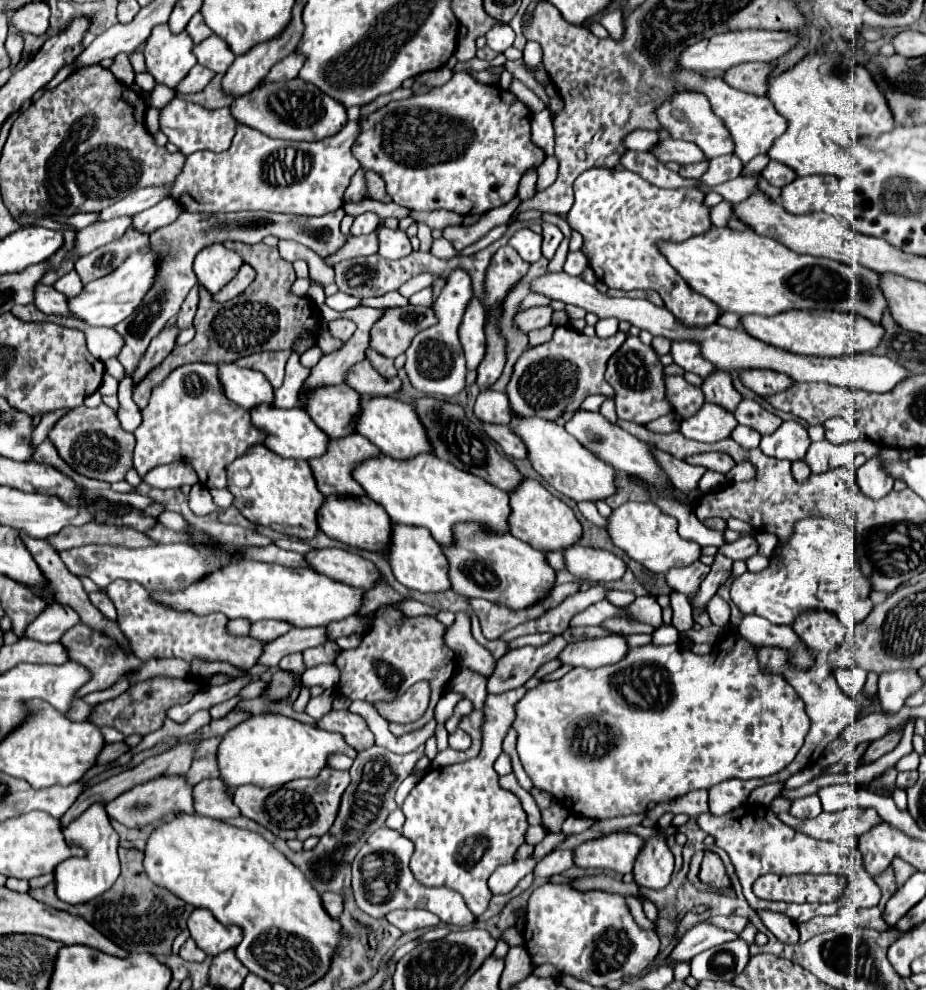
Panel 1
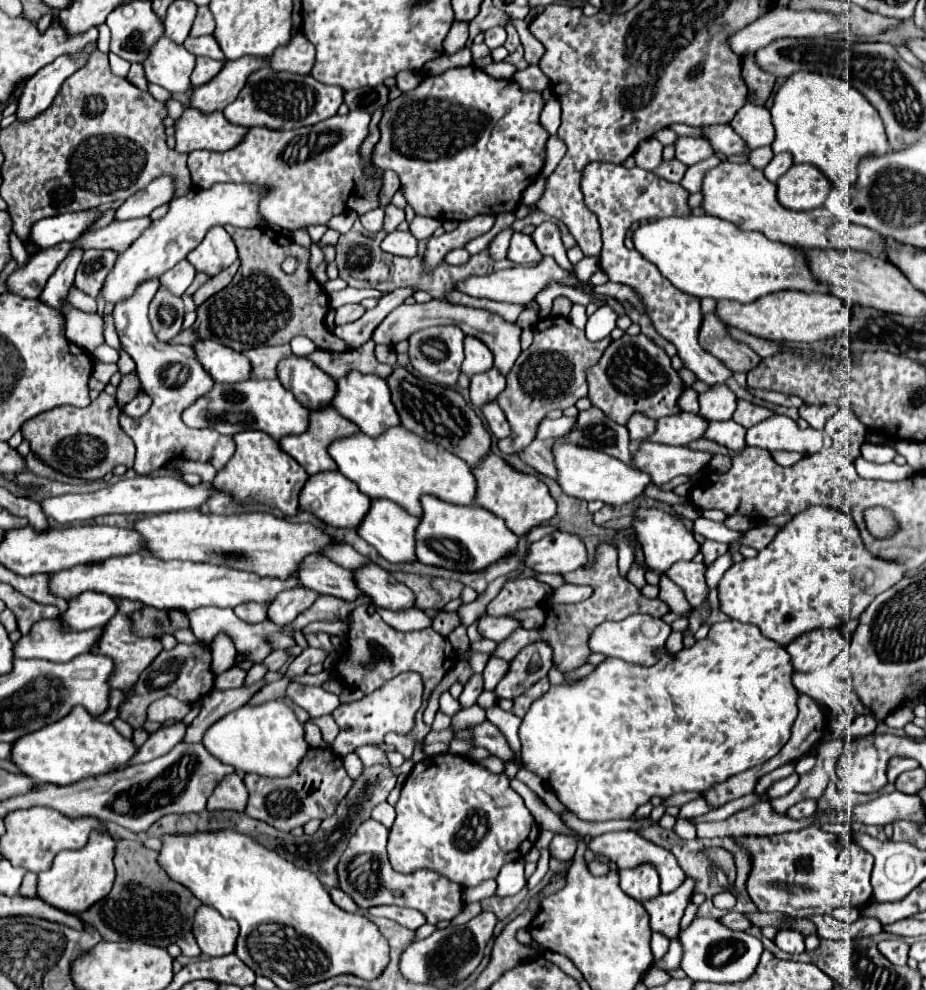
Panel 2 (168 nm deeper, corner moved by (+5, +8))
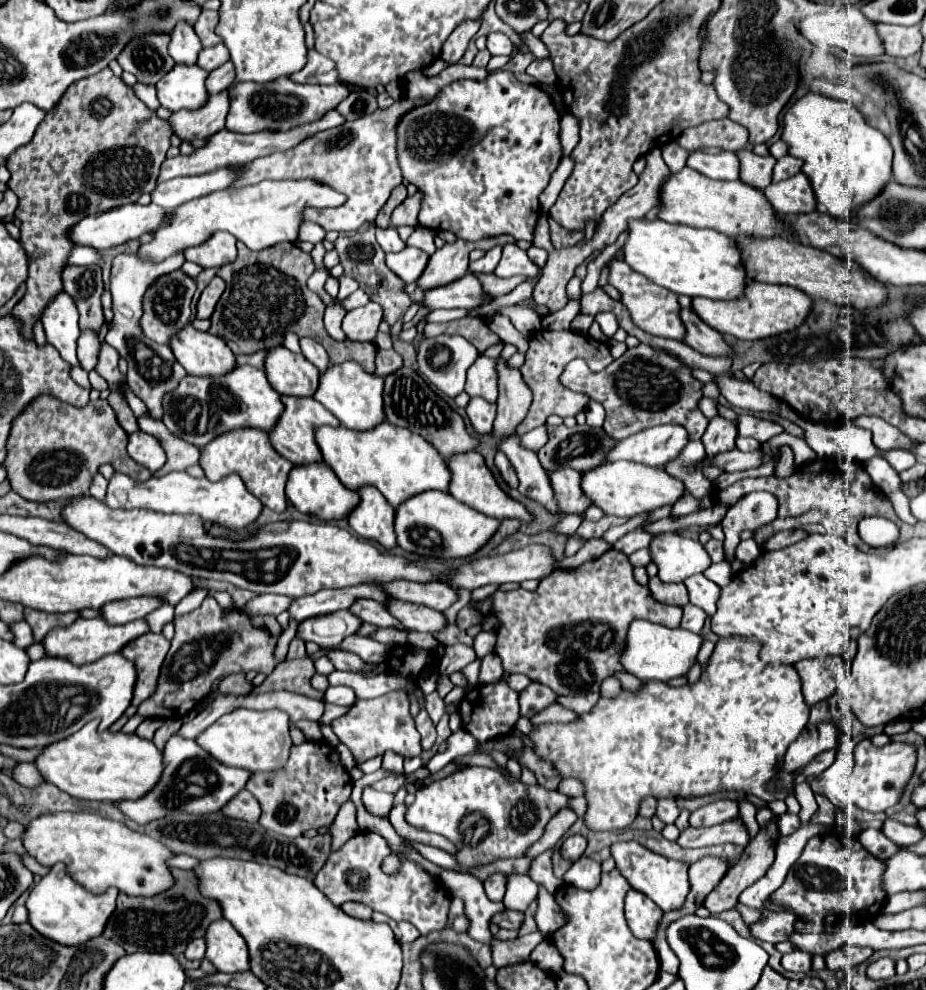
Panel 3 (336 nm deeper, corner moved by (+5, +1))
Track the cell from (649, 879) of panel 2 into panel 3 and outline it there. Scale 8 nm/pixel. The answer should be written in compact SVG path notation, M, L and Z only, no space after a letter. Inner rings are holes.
M631 889L625 897L627 907L627 923L631 925L631 931L637 939L655 941L655 931L659 929L659 921L663 917L663 911L643 893Z

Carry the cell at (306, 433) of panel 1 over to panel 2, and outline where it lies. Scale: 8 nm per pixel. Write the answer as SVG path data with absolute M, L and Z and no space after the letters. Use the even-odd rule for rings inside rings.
M251 378L239 384L215 384L207 396L199 398L183 412L183 422L191 428L213 428L229 436L245 430L259 430L279 442L285 436L307 432L309 410L301 406L279 380Z

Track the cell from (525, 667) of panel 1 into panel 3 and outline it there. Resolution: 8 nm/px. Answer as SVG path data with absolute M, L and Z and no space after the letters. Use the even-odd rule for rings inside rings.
M531 683L527 689L523 689L519 693L519 703L521 703L521 715L531 719L535 713L543 711L547 705L555 703L557 695L551 693L551 689L547 689L541 683Z

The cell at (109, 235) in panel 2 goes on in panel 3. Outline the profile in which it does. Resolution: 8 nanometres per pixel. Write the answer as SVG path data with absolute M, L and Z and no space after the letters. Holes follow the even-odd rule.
M77 245L77 247L71 251L67 265L91 265L91 263L97 263L97 259L99 259L99 255L97 255L95 249Z

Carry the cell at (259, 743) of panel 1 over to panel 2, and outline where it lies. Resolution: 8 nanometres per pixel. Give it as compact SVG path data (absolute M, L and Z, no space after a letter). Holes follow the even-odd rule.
M281 700L265 702L261 706L243 706L223 716L205 732L203 746L223 764L233 766L237 774L253 772L267 778L293 774L303 760L303 754L309 750L303 724Z

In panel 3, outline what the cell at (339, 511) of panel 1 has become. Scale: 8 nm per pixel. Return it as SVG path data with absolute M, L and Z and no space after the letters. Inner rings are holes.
M325 461L319 463L309 463L309 465L295 465L289 473L287 479L287 499L301 511L307 515L313 515L321 521L331 521L331 519L345 519L349 515L349 511L353 511L353 507L357 505L359 497L357 493L349 491L343 483L337 481L335 473L331 471L331 467Z

